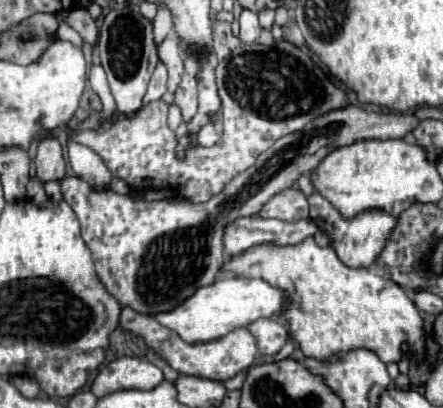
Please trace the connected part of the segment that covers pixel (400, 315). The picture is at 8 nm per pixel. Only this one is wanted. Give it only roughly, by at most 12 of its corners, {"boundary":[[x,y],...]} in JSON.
{"boundary":[[313,238],[227,262],[289,294],[293,340],[327,362],[427,356],[407,292]]}

